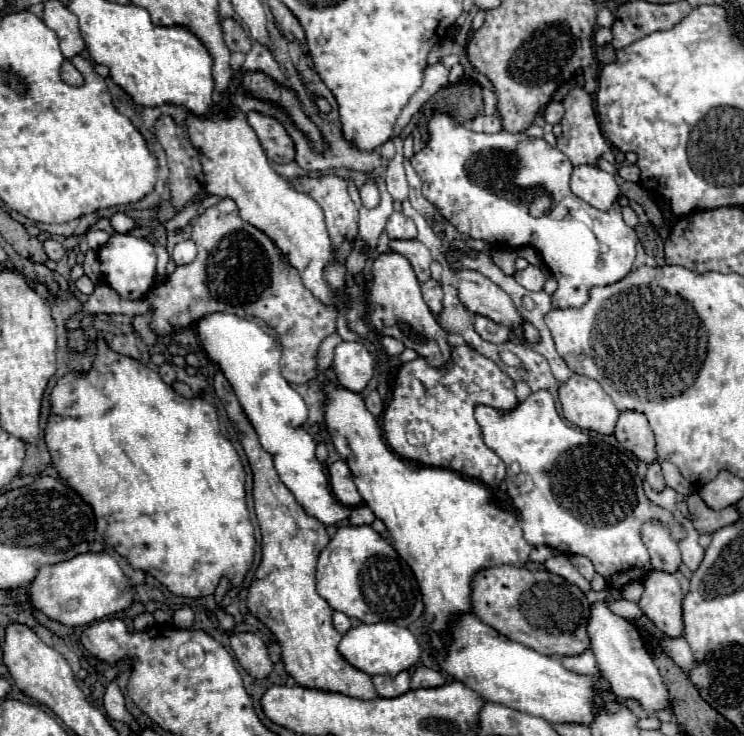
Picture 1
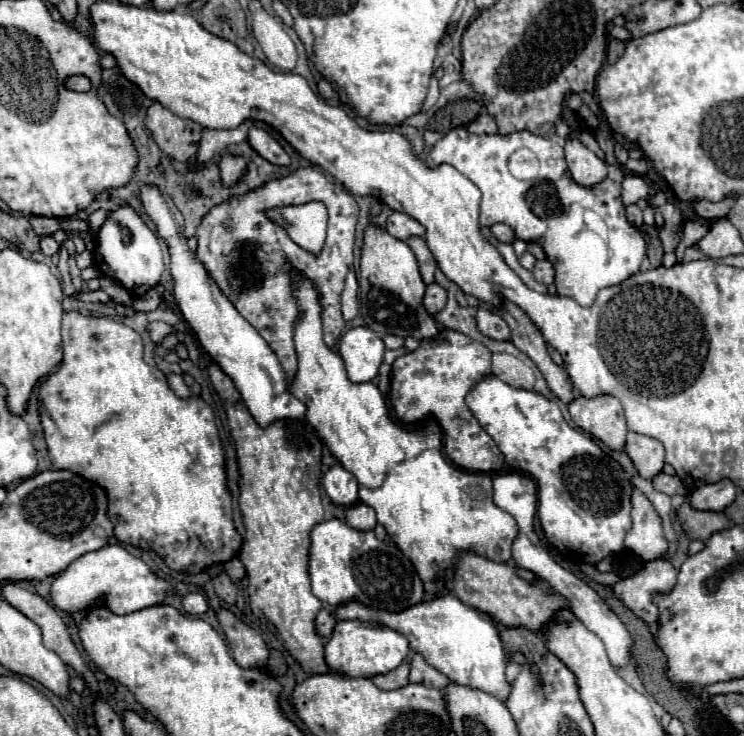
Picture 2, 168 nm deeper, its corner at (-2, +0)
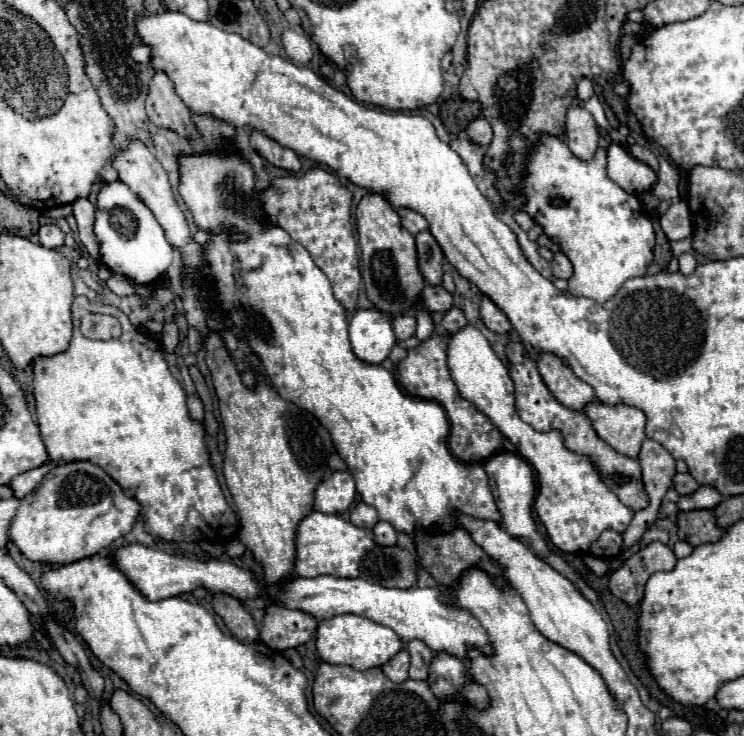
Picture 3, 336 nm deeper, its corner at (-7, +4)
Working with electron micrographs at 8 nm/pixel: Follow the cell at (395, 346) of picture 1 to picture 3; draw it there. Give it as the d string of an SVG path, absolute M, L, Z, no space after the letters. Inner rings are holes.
M400 316L392 320L392 330L396 334L398 340L408 340L410 336L414 336L416 330L416 318L414 316Z

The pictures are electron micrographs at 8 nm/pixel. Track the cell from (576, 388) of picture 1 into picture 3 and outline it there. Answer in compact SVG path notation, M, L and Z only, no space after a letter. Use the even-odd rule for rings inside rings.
M594 400L586 404L584 414L592 420L596 434L604 442L608 442L616 452L630 458L638 458L640 444L646 438L646 416L638 408L626 404L608 406Z

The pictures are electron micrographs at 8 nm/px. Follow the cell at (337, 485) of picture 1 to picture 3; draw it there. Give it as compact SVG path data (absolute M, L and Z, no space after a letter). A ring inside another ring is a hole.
M348 470L334 472L328 480L324 480L316 490L314 510L326 514L346 512L356 498L356 484Z

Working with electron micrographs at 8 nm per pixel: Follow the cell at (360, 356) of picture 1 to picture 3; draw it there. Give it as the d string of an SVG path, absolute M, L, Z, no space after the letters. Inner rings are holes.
M356 310L348 332L352 352L366 364L382 364L396 344L390 318L376 310Z

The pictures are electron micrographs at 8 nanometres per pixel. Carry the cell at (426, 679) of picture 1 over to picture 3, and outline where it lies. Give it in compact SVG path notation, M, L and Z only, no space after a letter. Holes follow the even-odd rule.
M420 640L408 642L406 650L410 652L410 678L412 680L426 680L428 678L428 666L432 664L434 652Z

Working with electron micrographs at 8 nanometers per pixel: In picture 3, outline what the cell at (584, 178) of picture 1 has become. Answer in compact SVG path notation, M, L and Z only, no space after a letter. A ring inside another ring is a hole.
M570 108L566 114L566 142L572 154L590 162L598 150L598 128L584 108Z

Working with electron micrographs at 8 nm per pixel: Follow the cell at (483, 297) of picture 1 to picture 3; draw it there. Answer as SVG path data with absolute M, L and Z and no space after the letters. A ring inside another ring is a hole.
M540 352L536 358L536 366L548 390L566 408L582 410L588 402L594 400L592 386L576 378L574 372L556 354Z

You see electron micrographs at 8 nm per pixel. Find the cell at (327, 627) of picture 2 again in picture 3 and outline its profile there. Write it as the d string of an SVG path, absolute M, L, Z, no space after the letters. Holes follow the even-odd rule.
M270 604L264 618L264 626L260 630L260 638L266 646L274 650L288 650L308 642L316 634L316 630L318 620L312 614Z

